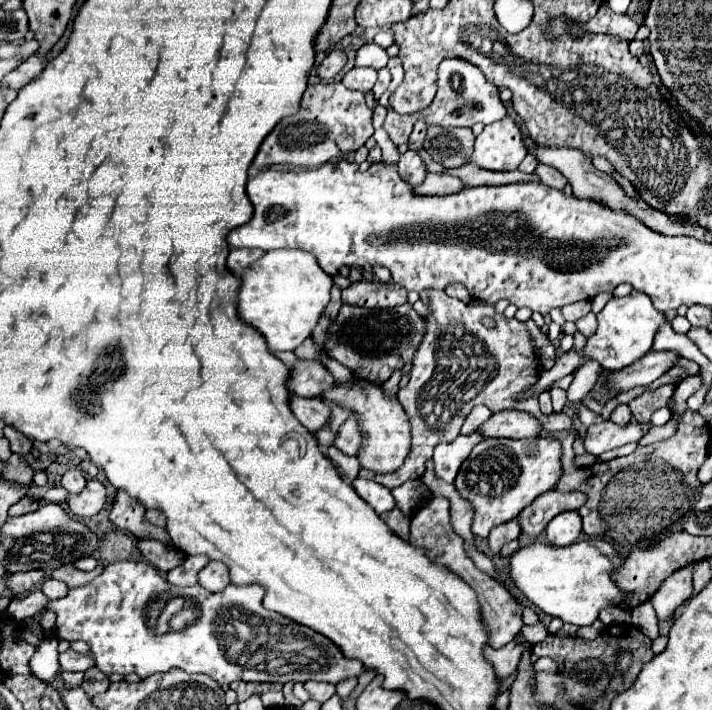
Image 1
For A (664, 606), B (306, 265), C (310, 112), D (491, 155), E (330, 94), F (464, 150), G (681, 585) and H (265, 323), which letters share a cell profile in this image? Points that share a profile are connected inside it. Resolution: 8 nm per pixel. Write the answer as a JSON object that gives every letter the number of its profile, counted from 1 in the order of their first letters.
{"A":1,"B":2,"C":3,"D":4,"E":3,"F":5,"G":1,"H":2}

